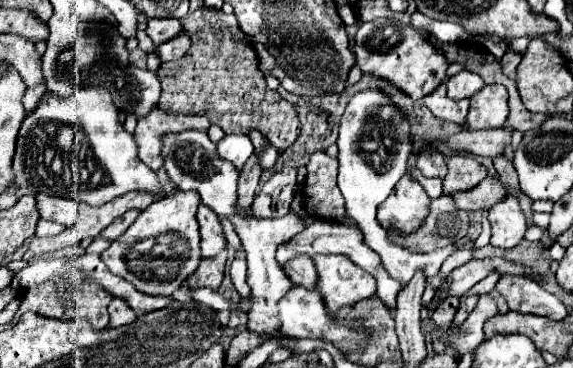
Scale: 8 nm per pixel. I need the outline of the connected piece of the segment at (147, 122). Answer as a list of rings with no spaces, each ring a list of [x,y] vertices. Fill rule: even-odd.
[[[152,107],[144,117],[138,119],[138,127],[134,137],[138,139],[140,159],[154,171],[164,167],[162,157],[162,139],[168,133],[182,133],[182,131],[208,131],[210,121],[204,115],[174,115],[164,113],[158,107]]]

